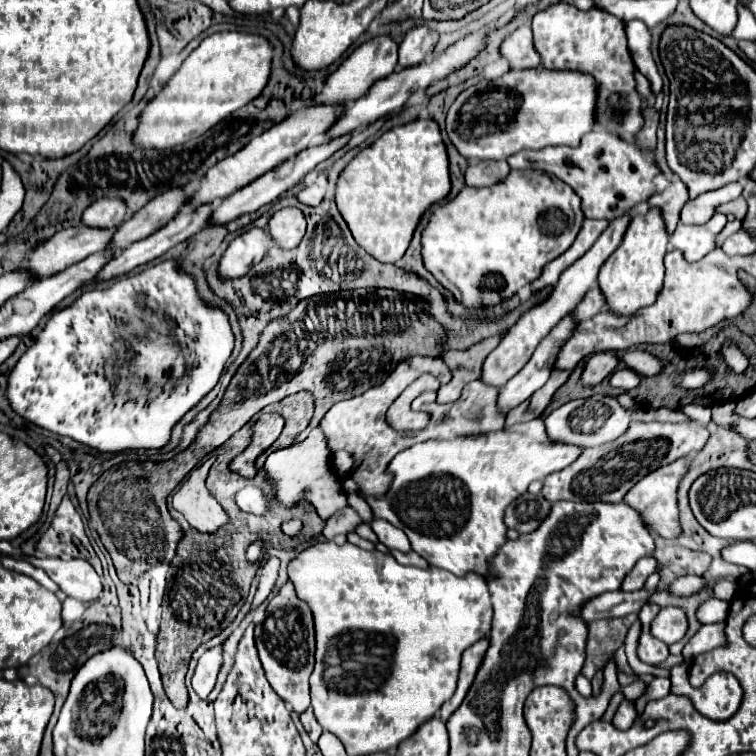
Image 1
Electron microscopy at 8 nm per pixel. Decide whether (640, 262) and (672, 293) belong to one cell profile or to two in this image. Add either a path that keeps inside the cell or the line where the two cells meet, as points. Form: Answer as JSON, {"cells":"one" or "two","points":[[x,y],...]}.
{"cells":"two","points":[[617,316],[633,317],[633,314],[652,306],[657,301],[664,286],[664,259],[670,249]]}

